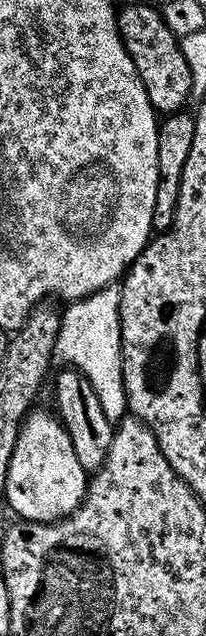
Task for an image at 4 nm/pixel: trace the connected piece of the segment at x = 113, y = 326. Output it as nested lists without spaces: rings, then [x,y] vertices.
[[[111,309],[111,311],[79,311],[77,312],[72,319],[69,319],[64,321],[63,325],[57,335],[57,339],[55,341],[55,349],[54,354],[59,357],[61,360],[65,361],[64,364],[67,365],[74,365],[76,368],[82,369],[84,372],[86,372],[87,379],[92,383],[93,389],[96,390],[97,397],[100,398],[101,401],[101,408],[104,409],[105,417],[110,419],[110,421],[119,421],[124,418],[125,412],[123,410],[127,407],[127,398],[129,398],[129,392],[127,389],[126,383],[123,382],[123,373],[122,373],[122,353],[121,353],[121,330],[119,328],[119,319],[120,314],[118,310]]]

